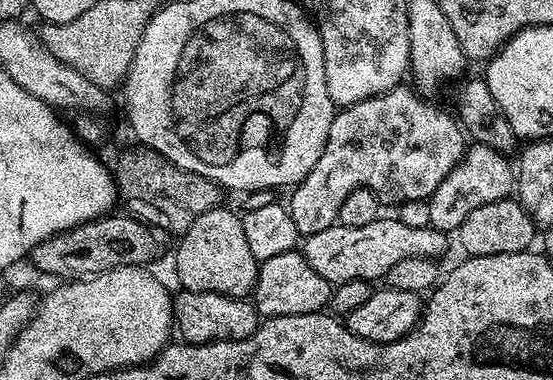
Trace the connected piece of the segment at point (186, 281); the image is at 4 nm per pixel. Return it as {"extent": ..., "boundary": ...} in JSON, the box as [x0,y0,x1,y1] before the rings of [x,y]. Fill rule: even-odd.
{"extent":[176,207,258,298],"boundary":[[[227,207],[211,209],[206,215],[198,215],[194,223],[179,238],[180,246],[176,249],[176,277],[180,280],[179,288],[190,291],[210,291],[227,297],[247,298],[256,288],[256,270],[258,262],[246,244],[246,231],[241,214],[231,213]]]}

